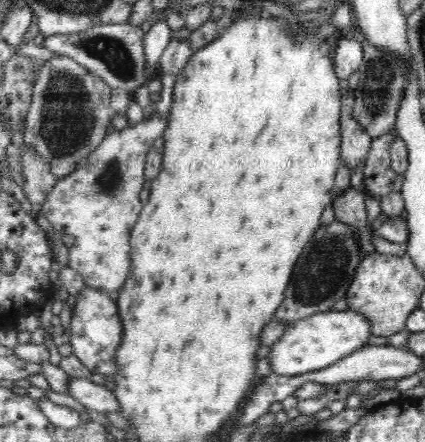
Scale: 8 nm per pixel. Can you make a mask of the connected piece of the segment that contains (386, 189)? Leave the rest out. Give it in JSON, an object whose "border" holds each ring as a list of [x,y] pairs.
{"border":[[[396,128],[375,137],[364,159],[363,190],[378,199],[392,192],[400,192],[403,176],[393,173],[390,145],[398,137]]]}

